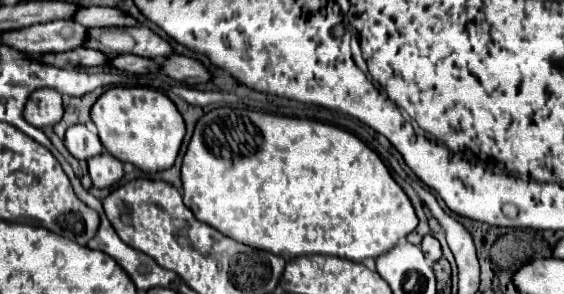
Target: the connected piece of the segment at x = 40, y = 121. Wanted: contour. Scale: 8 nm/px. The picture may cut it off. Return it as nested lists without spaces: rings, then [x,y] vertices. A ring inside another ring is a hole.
[[[42,88],[32,92],[24,106],[24,118],[28,124],[44,128],[44,126],[54,126],[60,122],[64,110],[62,110],[62,98],[56,90]]]

